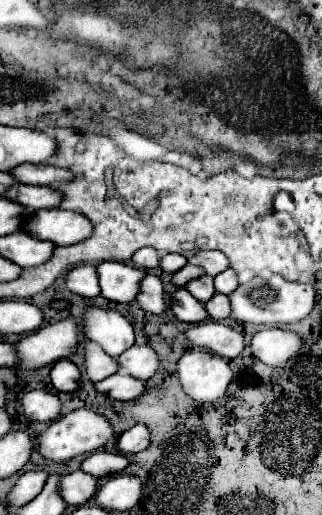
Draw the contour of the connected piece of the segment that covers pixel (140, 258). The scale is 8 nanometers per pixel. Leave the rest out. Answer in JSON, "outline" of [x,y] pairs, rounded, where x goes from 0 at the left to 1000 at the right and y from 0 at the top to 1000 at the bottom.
{"outline":[[[447,480],[447,483],[435,483],[435,487],[416,491],[410,507],[435,522],[472,522],[472,518],[491,518],[497,515],[497,499],[503,499],[497,487],[484,487],[472,480]]]}

